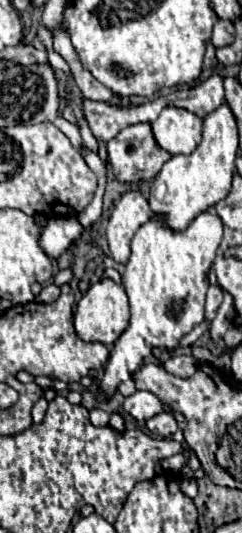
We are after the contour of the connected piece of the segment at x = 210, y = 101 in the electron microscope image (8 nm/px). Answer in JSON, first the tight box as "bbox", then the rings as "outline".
{"bbox":[161,74,225,118],"outline":[[[213,74],[211,78],[207,78],[205,82],[201,82],[195,88],[175,90],[161,98],[167,102],[167,106],[179,106],[179,108],[185,108],[185,110],[197,114],[199,118],[205,118],[209,112],[217,110],[217,106],[221,106],[225,102],[223,96],[225,96],[223,78]]]}

